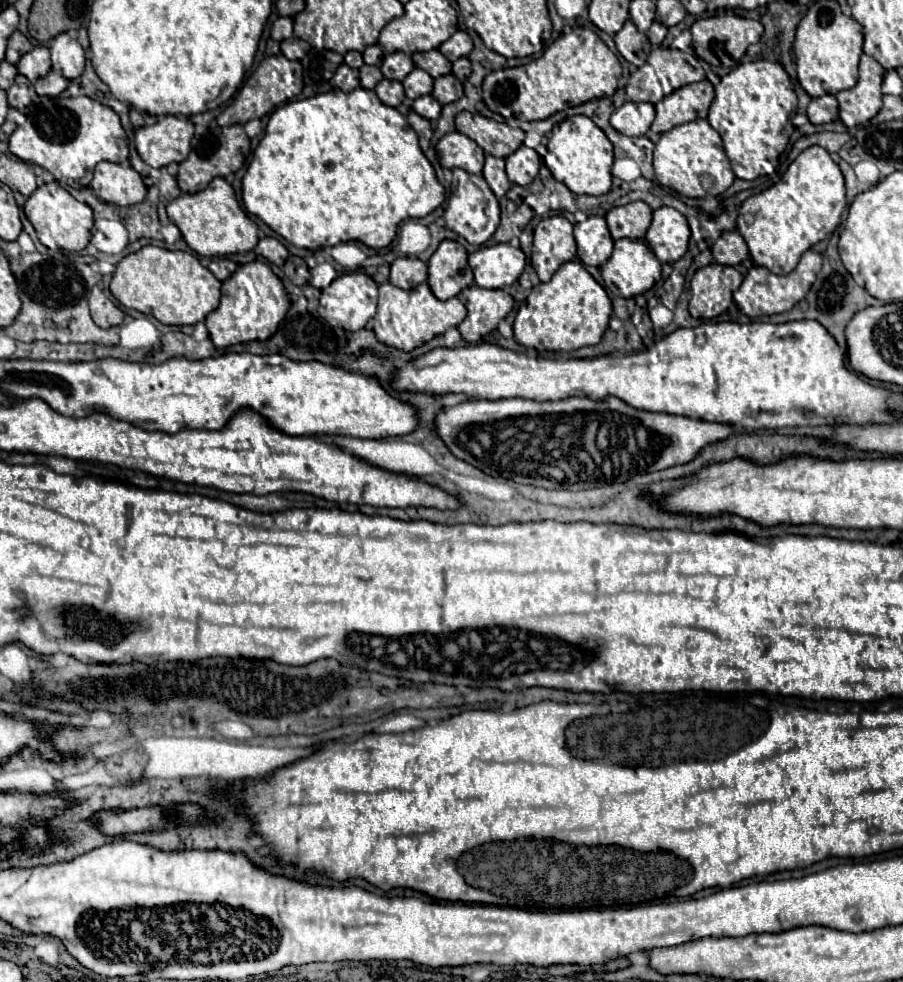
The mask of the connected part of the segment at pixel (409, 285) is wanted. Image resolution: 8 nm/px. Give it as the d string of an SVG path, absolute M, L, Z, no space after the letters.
M398 257L390 267L390 283L400 289L414 289L428 277L428 267L416 257Z

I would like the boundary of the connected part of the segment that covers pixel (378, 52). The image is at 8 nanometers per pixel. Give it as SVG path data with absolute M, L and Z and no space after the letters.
M376 43L376 45L370 45L366 51L364 51L364 63L366 65L380 65L384 59L384 49Z

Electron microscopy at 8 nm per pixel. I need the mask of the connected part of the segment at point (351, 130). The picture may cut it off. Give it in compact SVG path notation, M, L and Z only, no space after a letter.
M358 87L358 89L350 91L350 93L344 93L340 89L332 89L328 93L320 93L320 95L302 99L302 101L288 101L286 105L278 107L270 115L270 121L266 125L266 135L258 143L258 147L254 151L254 157L252 157L252 163L248 165L248 171L246 171L244 179L242 179L242 201L244 201L246 211L260 217L268 227L272 227L278 235L282 235L286 241L290 241L296 247L322 249L322 247L332 247L332 245L338 245L338 243L344 243L344 241L360 241L366 247L382 249L382 247L388 247L394 241L398 225L402 221L426 217L436 207L440 207L442 201L444 201L444 187L436 179L434 167L424 157L424 153L422 153L420 145L418 145L418 135L408 125L404 115L398 113L394 107L388 107L388 105L380 103L380 99L376 97L374 91Z

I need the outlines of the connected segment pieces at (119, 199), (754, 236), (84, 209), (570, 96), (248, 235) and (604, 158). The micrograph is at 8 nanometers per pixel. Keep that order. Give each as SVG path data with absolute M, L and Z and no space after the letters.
M129 160L124 163L98 163L90 187L98 199L122 207L140 203L146 197L146 185L132 169Z
M814 145L792 161L776 185L744 201L738 215L738 231L746 239L756 265L770 269L776 275L786 275L812 245L826 239L842 223L844 209L844 175L830 153Z
M56 181L42 183L26 201L24 213L34 225L40 243L50 249L64 249L64 251L82 251L90 241L90 229L94 225L92 209L86 203L76 201L66 189L62 189Z
M576 27L568 35L560 35L554 43L546 47L540 59L530 61L524 67L492 71L490 75L486 75L486 79L482 83L484 103L488 105L490 111L500 113L504 119L510 119L510 117L526 119L526 121L548 119L550 115L554 115L566 107L582 105L586 101L600 99L600 97L610 97L618 87L620 75L622 75L622 67L618 63L618 57L606 47L606 43L594 31L586 27Z
M216 177L200 193L180 195L172 203L168 203L166 211L168 219L178 225L188 247L198 255L222 257L232 253L248 253L258 243L258 225L244 213L244 209L236 201L232 185L222 177Z
M572 115L558 123L552 129L552 137L548 141L548 155L544 157L546 167L554 175L556 181L564 183L572 193L584 195L604 195L612 187L612 161L614 151L604 131L584 115Z

